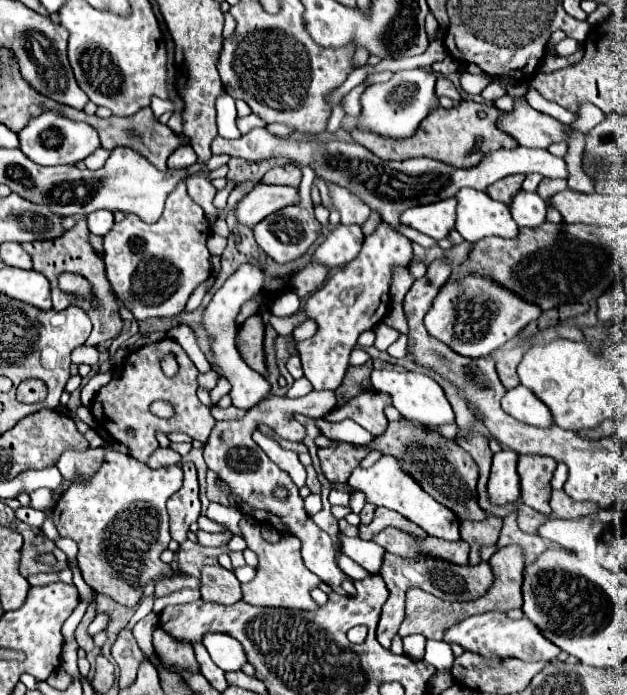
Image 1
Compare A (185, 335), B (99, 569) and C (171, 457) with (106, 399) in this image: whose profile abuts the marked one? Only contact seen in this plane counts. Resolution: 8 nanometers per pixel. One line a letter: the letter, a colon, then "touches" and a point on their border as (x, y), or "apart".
A: touches (185, 352)
B: touches (135, 458)
C: touches (151, 454)

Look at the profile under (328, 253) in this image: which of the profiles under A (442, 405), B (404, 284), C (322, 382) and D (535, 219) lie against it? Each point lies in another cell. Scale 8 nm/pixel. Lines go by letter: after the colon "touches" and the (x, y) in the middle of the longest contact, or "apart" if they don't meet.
A: apart
B: apart
C: touches (353, 258)
D: apart

